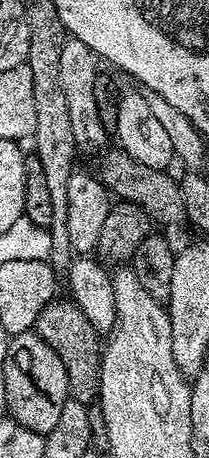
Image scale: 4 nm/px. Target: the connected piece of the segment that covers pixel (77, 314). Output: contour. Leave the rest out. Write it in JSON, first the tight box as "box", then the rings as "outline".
{"box":[33,300,97,403],"outline":[[[53,300],[37,316],[33,332],[59,358],[63,370],[67,373],[67,388],[74,401],[90,403],[97,394],[97,331],[85,320],[78,306],[71,300],[59,302]]]}

